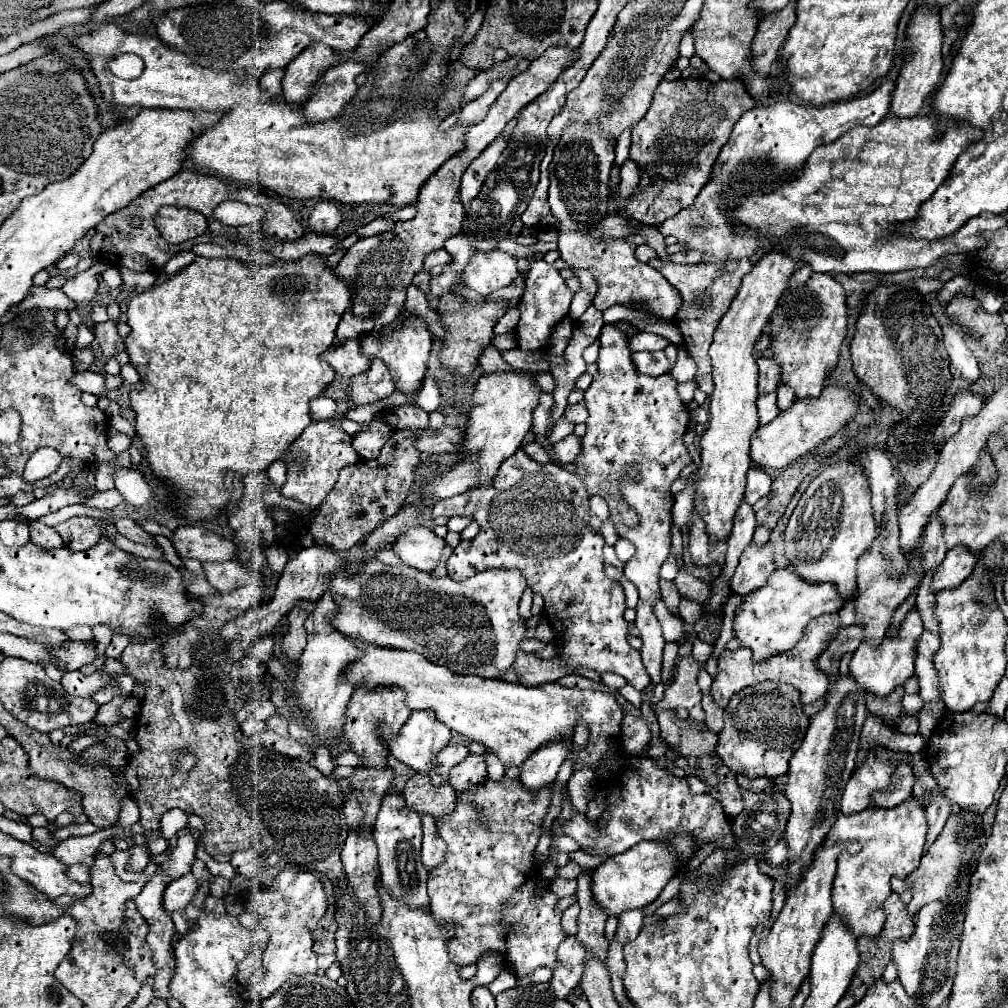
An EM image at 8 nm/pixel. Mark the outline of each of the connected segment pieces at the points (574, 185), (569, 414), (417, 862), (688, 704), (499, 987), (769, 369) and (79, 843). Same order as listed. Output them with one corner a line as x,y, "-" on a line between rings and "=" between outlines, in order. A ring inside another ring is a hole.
575,125
565,128
549,168
549,204
551,214
559,220
555,228
559,232
561,258
571,268
589,270
595,276
599,290
593,300
593,306
601,312
615,304
633,308
639,304
635,310
653,314
663,320
671,320
681,308
681,294
659,274
659,270
643,262
639,264
639,260
635,258
633,244
627,244
621,238
593,238
589,234
595,224
607,214
607,182
609,172
613,168
613,160
615,142
605,142
599,133
595,132
595,128
588,128
587,125
582,128
=
581,402
581,404
575,404
575,406
567,406
565,408
565,414
563,414
563,418
567,420
567,422
573,422
573,424
579,424
579,422
587,422
587,408
585,408
585,404
=
387,794
381,802
375,826
373,840
379,850
379,868
381,884
389,890
391,896
409,904
409,908
429,910
427,896
427,870
421,864
421,816
407,808
405,800
397,794
=
685,656
677,664
677,678
673,680
671,688
665,690
665,700
655,704
653,708
665,708
665,706
685,706
691,714
691,718
705,728
705,712
701,708
701,690
697,686
697,672
699,664
693,656
=
503,970
503,972
488,985
488,988
490,992
496,996
501,992
505,992
505,990
509,990
509,988
513,988
513,986
515,986
515,976
513,976
511,972
=
759,358
757,366
759,366
759,394
775,392
779,386
777,364
773,364
771,358
=
109,828
109,830
101,830
97,834
91,834
91,836
67,838
57,848
53,848
53,856
57,860
63,860
69,866
83,864
87,868
93,868
93,856
95,856
97,848
101,846
101,842
111,838
113,832
115,832
115,828

